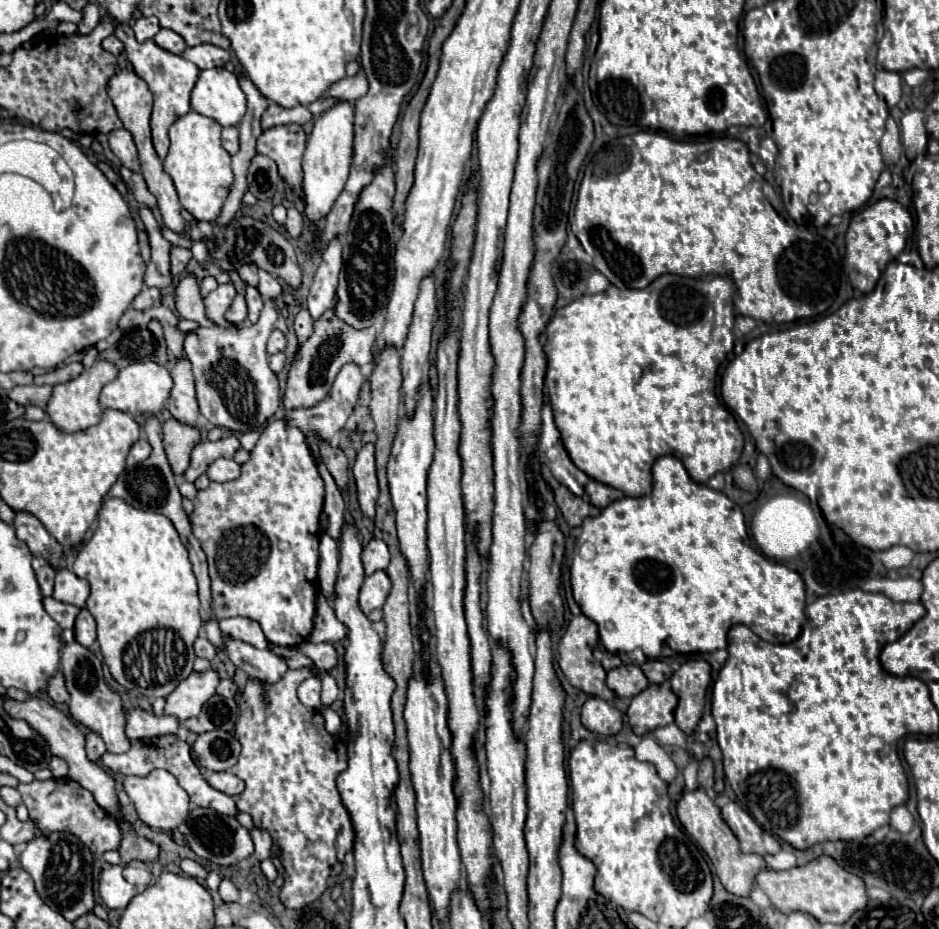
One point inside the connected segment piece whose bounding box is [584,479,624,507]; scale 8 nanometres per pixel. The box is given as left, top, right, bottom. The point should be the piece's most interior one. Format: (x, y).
(600, 495)

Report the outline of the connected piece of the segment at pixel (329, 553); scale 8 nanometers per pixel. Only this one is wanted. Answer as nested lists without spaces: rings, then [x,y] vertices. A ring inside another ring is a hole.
[[[328,533],[320,539],[320,559],[318,559],[318,587],[326,597],[334,595],[334,581],[338,573],[338,543]]]

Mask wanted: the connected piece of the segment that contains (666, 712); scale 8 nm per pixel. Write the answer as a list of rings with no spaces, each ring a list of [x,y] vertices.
[[[670,681],[660,685],[650,685],[646,691],[638,693],[626,715],[636,735],[646,735],[658,727],[674,723],[674,707],[678,699],[670,689]]]

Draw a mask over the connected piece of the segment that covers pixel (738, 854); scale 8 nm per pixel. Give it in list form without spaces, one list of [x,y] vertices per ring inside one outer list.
[[[684,789],[682,797],[680,797],[678,805],[676,805],[676,815],[678,815],[678,821],[682,823],[682,827],[696,839],[696,843],[710,857],[722,885],[734,895],[748,895],[756,873],[766,867],[764,859],[760,855],[744,853],[740,849],[736,835],[730,831],[730,827],[726,825],[726,821],[720,815],[720,809],[712,803],[712,799],[702,789],[694,789],[694,791]]]

